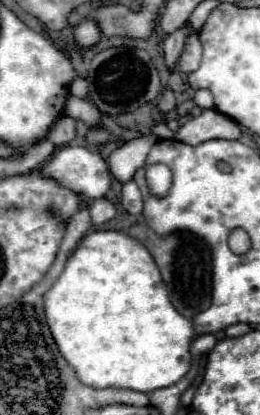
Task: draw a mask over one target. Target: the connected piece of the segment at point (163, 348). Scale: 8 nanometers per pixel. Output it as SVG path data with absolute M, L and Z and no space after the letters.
M93 231L87 237L83 237L83 241L79 243L77 251L73 253L73 257L67 261L63 273L59 275L59 279L55 281L55 285L45 293L45 315L47 315L47 323L51 329L51 335L61 351L61 355L67 359L67 363L75 369L77 377L81 383L95 387L95 389L133 389L133 391L143 391L143 393L151 393L155 389L163 389L163 387L171 387L175 385L191 367L191 341L195 339L195 329L193 329L193 321L179 315L179 311L175 311L175 307L171 305L169 297L167 297L167 289L163 287L163 279L159 275L159 269L155 267L155 261L151 259L149 251L135 241L133 237L121 233L121 231Z

